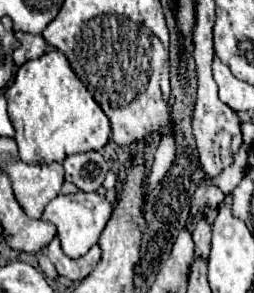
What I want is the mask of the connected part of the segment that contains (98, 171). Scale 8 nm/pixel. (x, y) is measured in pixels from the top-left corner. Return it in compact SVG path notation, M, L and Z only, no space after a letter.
M98 152L72 154L64 160L66 180L76 184L82 192L94 192L102 186L104 176L108 172L108 164Z

